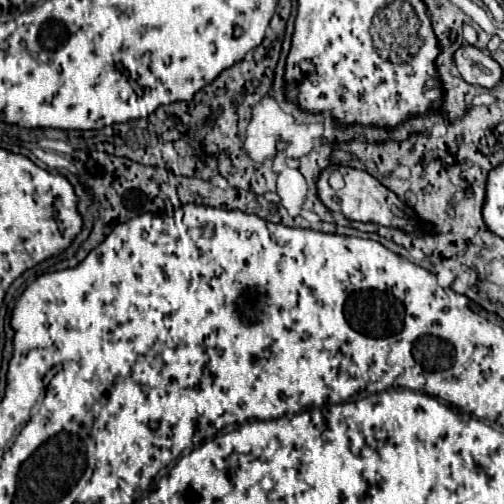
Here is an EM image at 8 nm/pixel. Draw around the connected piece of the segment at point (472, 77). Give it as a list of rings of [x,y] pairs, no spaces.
[[[461,46],[455,52],[455,66],[469,84],[493,88],[501,80],[501,66],[477,46]]]

